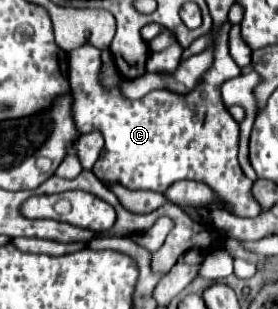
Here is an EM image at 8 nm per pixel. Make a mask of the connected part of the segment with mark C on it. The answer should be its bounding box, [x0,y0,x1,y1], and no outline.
[69,21,259,217]

